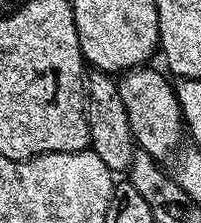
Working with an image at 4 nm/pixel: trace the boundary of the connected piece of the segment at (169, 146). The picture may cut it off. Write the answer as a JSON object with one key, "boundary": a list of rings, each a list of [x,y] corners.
{"boundary":[[[140,67],[127,72],[118,81],[118,94],[124,99],[124,111],[128,111],[128,123],[132,127],[135,146],[141,152],[152,155],[156,162],[165,162],[165,157],[170,157],[178,149],[178,144],[184,137],[184,118],[182,116],[182,104],[178,102],[178,94],[175,93],[171,78],[165,72],[157,73],[151,67]]]}

